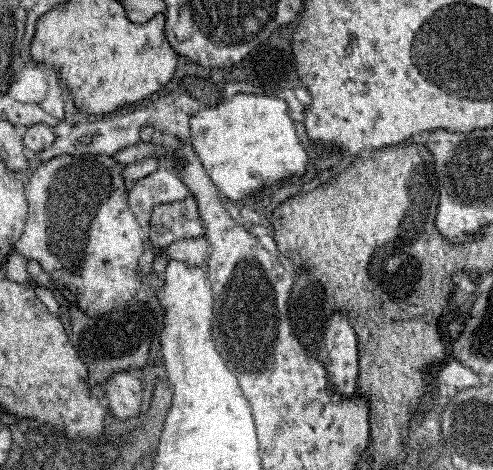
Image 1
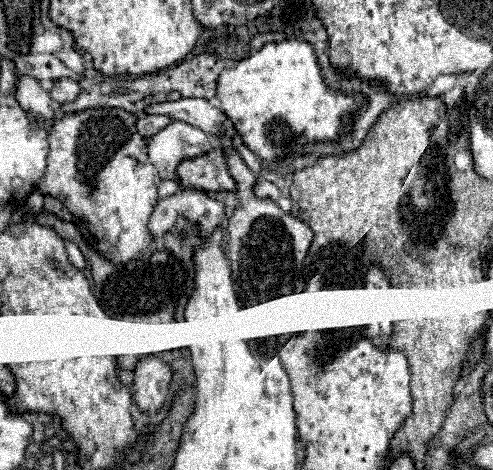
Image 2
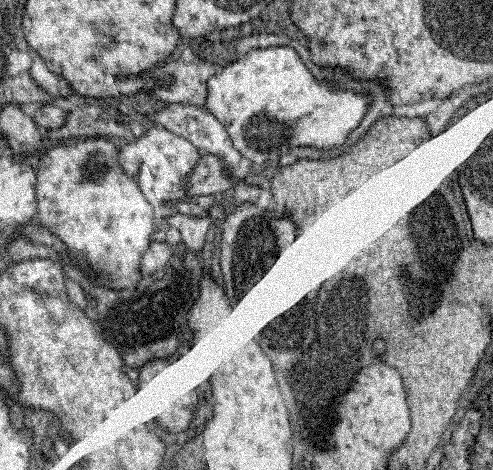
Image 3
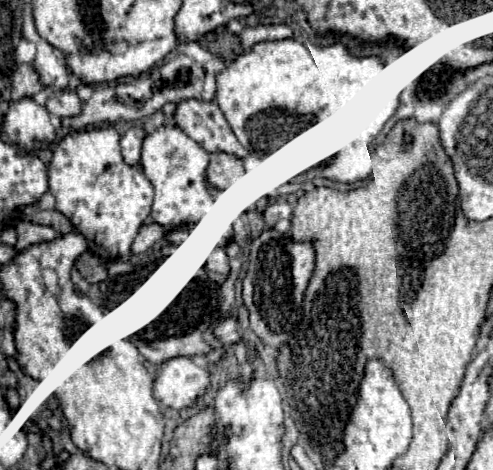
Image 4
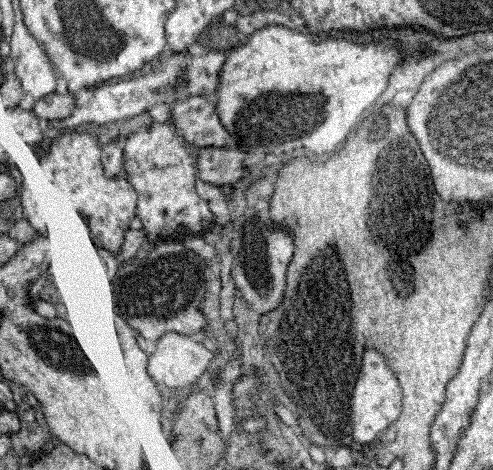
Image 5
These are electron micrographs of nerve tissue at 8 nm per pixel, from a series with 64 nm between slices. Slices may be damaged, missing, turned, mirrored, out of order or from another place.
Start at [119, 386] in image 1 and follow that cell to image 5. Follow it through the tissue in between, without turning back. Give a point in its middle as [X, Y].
[177, 361]

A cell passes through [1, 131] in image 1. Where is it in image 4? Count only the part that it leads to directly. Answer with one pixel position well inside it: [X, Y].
[29, 123]

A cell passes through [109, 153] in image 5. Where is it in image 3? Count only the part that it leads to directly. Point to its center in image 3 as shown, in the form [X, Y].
[132, 158]

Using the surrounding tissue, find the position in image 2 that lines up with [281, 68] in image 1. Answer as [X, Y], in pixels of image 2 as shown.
[305, 16]

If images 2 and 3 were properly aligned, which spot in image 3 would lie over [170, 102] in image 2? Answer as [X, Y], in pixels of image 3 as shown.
[154, 108]

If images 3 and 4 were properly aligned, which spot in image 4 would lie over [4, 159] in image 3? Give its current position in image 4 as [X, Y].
[16, 148]

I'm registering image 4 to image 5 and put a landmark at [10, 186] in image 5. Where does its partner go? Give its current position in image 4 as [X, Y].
[40, 177]

